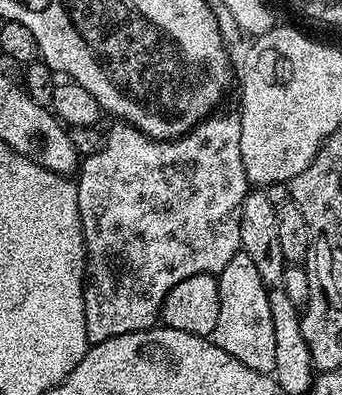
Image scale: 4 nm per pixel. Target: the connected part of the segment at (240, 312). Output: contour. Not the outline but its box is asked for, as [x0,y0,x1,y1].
[212,250,275,375]

